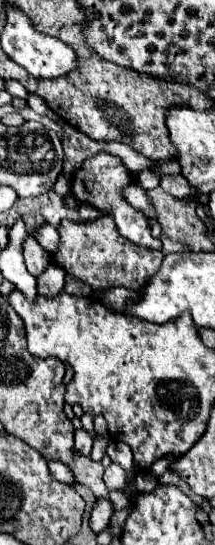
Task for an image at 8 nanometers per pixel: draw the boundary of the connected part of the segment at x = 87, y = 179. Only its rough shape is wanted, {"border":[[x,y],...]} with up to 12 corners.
{"border":[[106,151],[74,173],[76,201],[112,215],[120,235],[161,250],[148,217],[124,189],[134,183]]}

